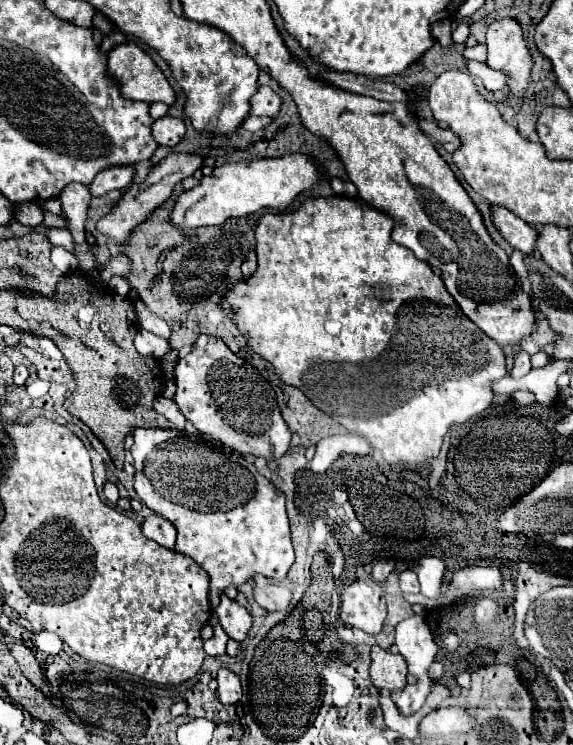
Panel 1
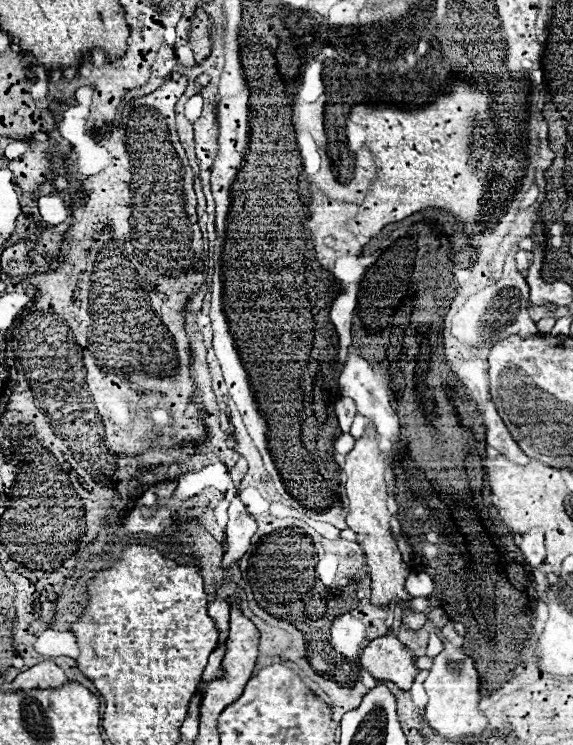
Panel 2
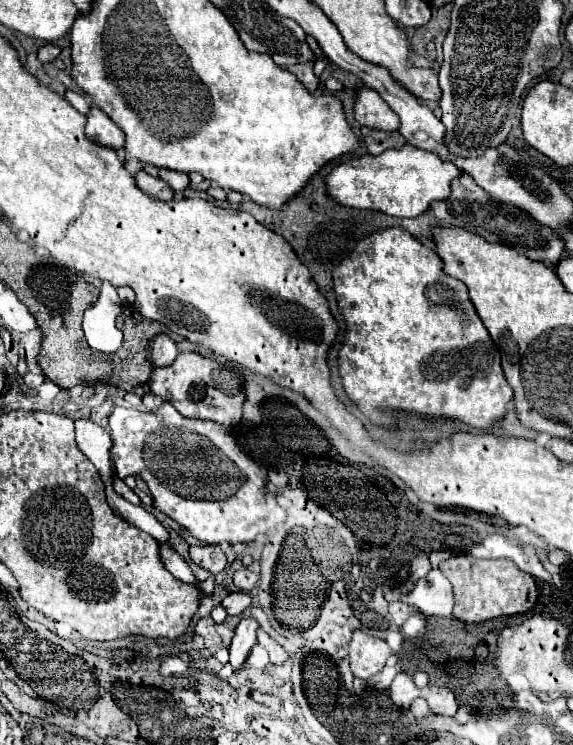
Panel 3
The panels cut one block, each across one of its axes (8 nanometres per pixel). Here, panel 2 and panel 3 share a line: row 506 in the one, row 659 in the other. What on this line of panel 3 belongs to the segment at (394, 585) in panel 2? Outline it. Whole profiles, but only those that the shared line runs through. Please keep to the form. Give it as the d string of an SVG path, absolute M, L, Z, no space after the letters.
M356 630L350 642L350 648L348 648L352 674L362 680L372 678L384 668L390 654L370 654L370 652L388 652L388 650L390 646L384 640Z

